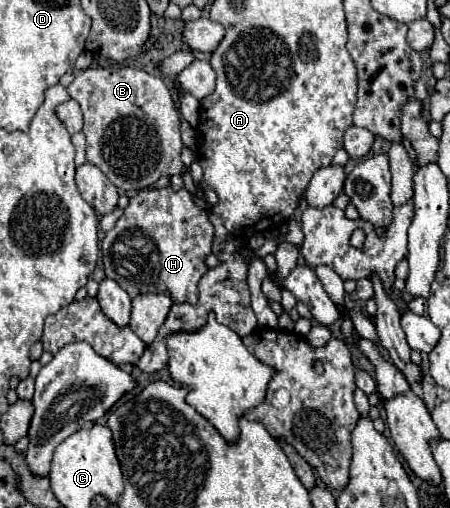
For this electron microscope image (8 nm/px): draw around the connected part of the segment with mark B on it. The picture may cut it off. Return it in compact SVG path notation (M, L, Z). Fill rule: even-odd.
M89 67L75 77L67 91L85 115L87 161L97 165L117 189L143 189L163 175L189 173L181 161L181 117L161 77L135 67Z

